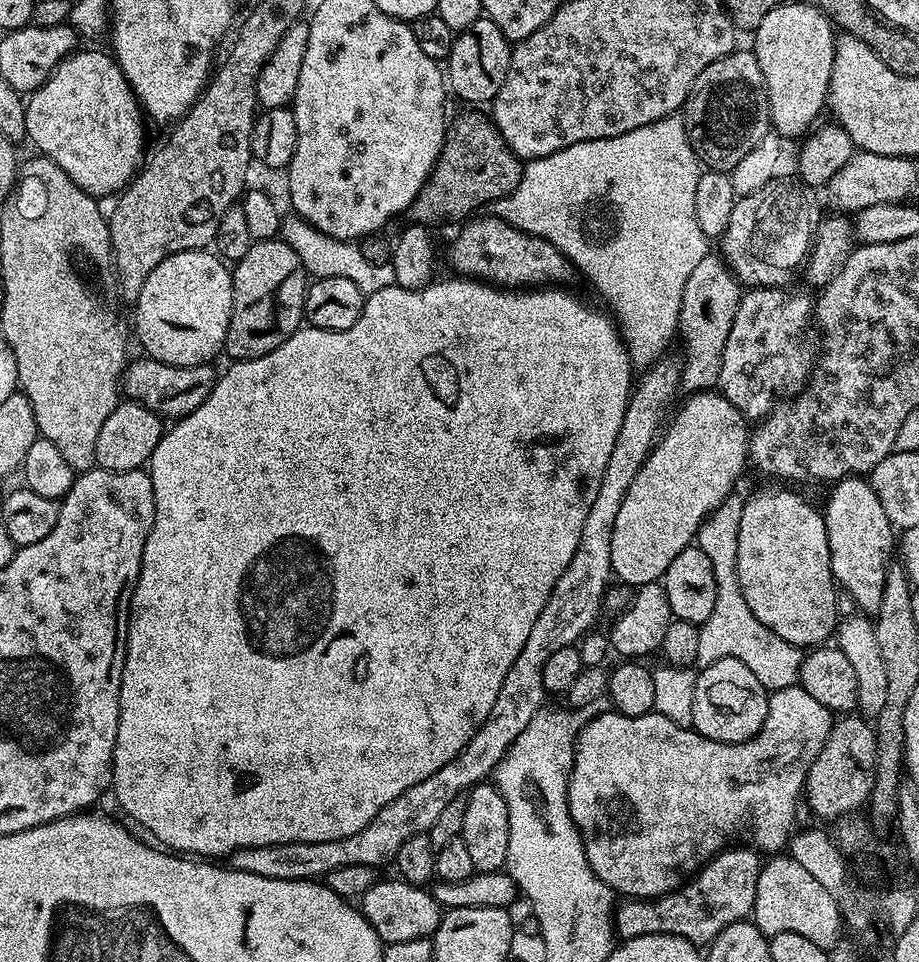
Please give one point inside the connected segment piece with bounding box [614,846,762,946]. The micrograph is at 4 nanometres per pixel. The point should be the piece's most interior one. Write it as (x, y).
(722, 892)

